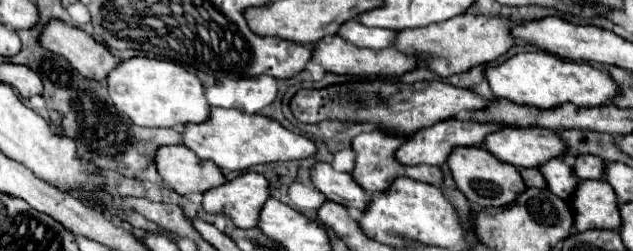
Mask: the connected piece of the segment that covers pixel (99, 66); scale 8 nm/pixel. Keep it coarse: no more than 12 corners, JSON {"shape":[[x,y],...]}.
{"shape":[[51,20],[41,46],[105,82],[119,60],[87,32]]}

